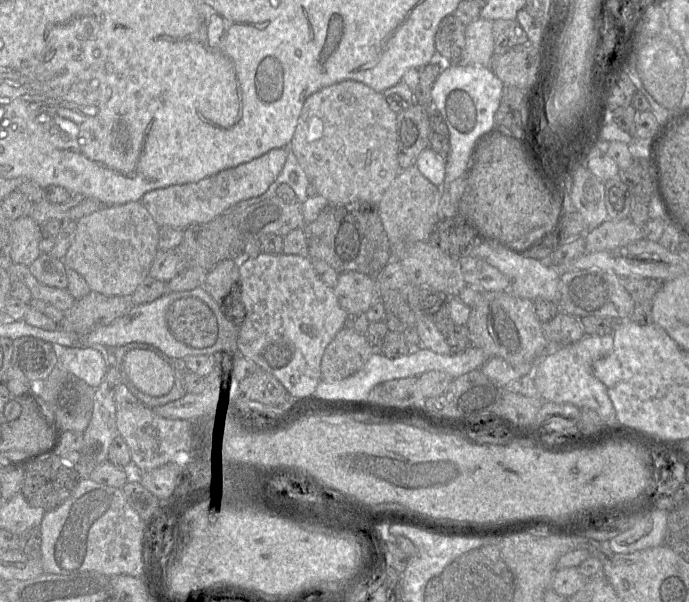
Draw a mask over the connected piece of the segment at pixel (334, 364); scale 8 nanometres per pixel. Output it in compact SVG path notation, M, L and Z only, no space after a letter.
M343 327L324 351L320 365L321 380L336 382L354 375L374 351L366 335Z

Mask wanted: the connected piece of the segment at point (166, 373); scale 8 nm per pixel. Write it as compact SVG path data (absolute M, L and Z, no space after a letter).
M147 349L128 351L123 358L122 370L135 388L152 397L168 394L174 384L171 365Z

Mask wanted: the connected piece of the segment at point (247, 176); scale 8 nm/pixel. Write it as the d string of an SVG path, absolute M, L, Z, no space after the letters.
M288 147L273 148L249 162L222 170L198 182L171 185L149 191L144 194L140 202L159 227L185 229L194 224L206 223L237 202L266 192L281 172L288 152Z

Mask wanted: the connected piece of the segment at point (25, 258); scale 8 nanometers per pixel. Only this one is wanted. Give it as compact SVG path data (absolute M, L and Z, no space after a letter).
M30 216L11 221L11 258L15 264L29 266L41 254L41 226Z

